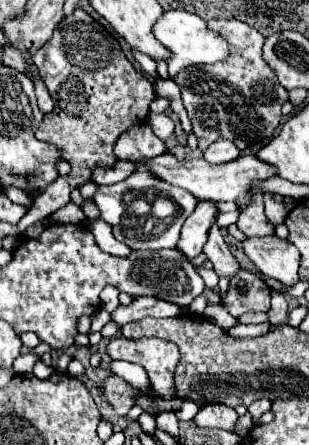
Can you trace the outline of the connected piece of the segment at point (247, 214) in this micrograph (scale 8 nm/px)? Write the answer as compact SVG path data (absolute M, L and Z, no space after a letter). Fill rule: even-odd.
M253 193L251 205L245 207L239 215L237 227L247 235L247 237L267 237L275 233L275 227L267 221L263 213L263 193Z

